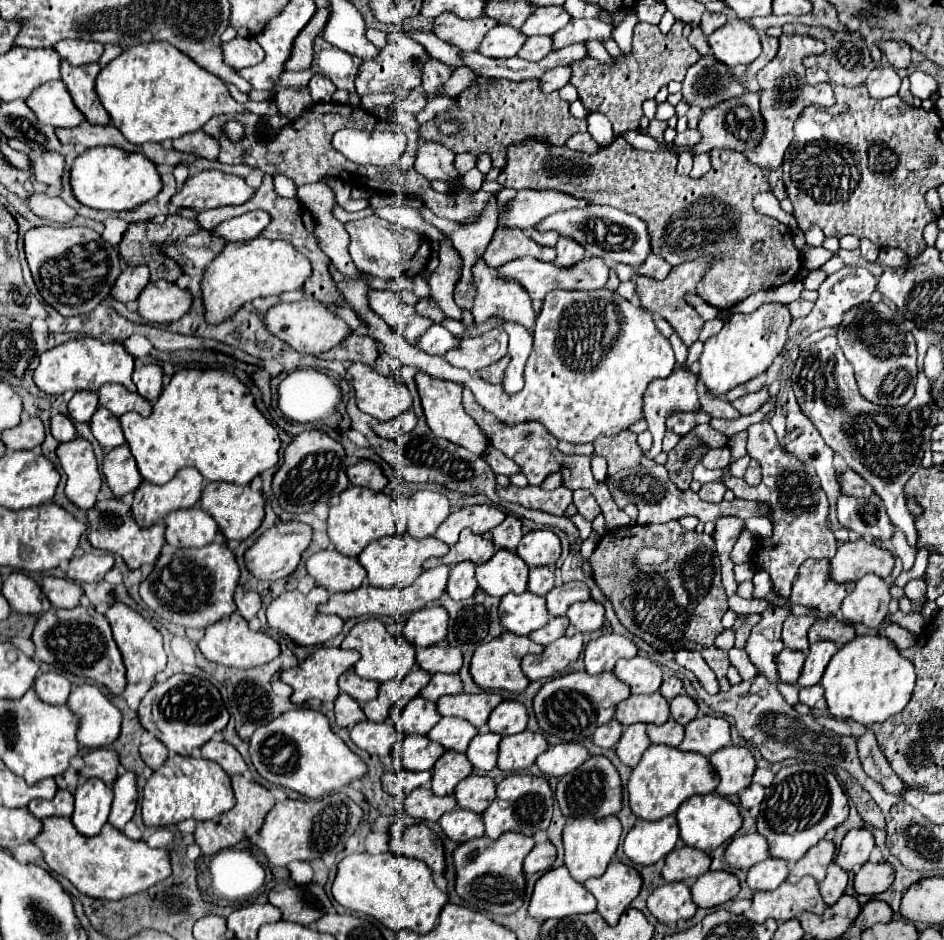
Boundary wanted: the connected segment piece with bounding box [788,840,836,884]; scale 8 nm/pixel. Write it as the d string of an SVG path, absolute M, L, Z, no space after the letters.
M822 840L818 842L816 846L812 846L812 850L808 850L796 864L794 868L790 870L788 874L788 882L796 884L802 876L810 874L816 882L822 882L824 876L826 876L826 868L828 864L834 860L834 844L828 842L828 840Z

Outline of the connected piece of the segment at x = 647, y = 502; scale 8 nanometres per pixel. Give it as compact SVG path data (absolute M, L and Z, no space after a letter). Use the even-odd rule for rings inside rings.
M636 466L632 470L620 470L616 474L612 474L612 478L606 478L606 486L614 498L614 502L618 504L618 508L624 508L628 502L636 504L638 512L640 512L640 524L664 524L668 520L678 520L682 516L696 516L702 522L708 520L718 520L722 516L736 516L736 518L750 518L750 516L768 516L768 508L758 506L756 502L748 502L748 500L732 500L726 502L722 500L720 504L708 504L702 502L700 496L692 490L678 490L670 480L668 480L668 472L664 466L654 466L654 468L644 468L644 466Z

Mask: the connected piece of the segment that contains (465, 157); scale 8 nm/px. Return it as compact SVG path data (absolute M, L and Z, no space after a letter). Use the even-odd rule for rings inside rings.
M458 154L456 156L456 170L458 174L466 174L476 166L476 158L472 154Z

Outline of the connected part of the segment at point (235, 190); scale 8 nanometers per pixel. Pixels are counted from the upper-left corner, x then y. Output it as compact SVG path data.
M206 170L190 176L184 186L172 196L170 204L176 210L192 208L202 212L220 206L244 204L252 194L254 188L250 188L242 178L218 170Z

